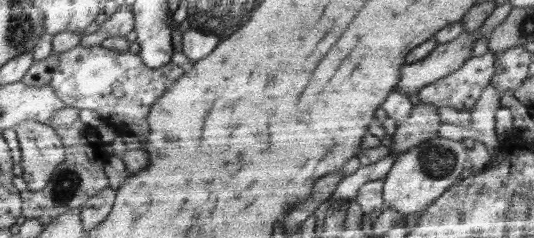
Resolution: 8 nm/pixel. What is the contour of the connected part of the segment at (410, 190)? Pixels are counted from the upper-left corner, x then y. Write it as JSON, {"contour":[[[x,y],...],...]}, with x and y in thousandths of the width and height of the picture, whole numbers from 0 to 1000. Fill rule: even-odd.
{"contour":[[[815,571],[811,584],[787,601],[785,613],[772,618],[762,634],[749,643],[736,681],[728,727],[719,748],[719,853],[723,878],[738,878],[755,903],[788,887],[792,870],[800,870],[803,853],[811,853],[815,836],[845,790],[845,777],[863,744],[863,718],[871,710],[871,676],[882,664],[893,676],[893,710],[904,718],[912,702],[912,685],[919,685],[921,660],[912,651],[912,668],[904,668],[901,651],[912,643],[912,622],[895,592],[890,592],[888,622],[875,626],[867,618],[867,597],[845,592],[845,584]]]}

